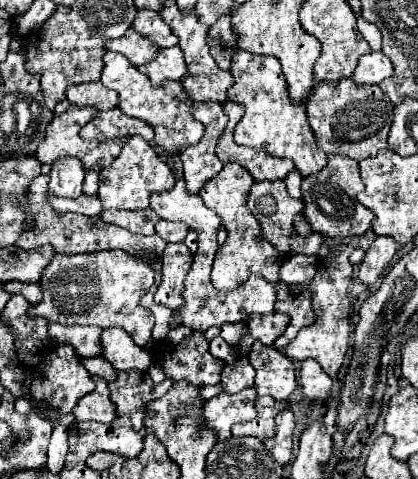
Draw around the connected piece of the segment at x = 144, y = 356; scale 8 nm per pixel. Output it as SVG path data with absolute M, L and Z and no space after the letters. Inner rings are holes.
M121 328L103 330L103 358L107 358L115 370L149 370L151 356L139 348L129 334Z

